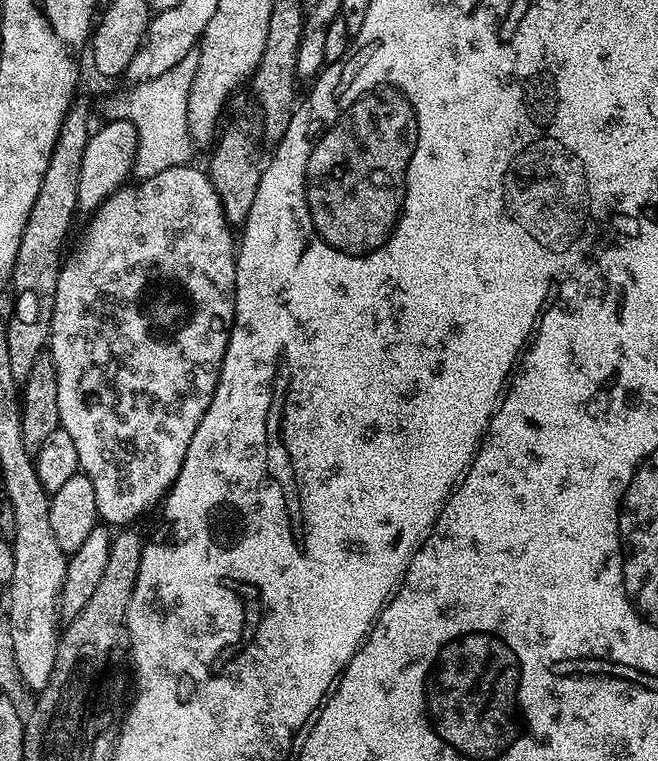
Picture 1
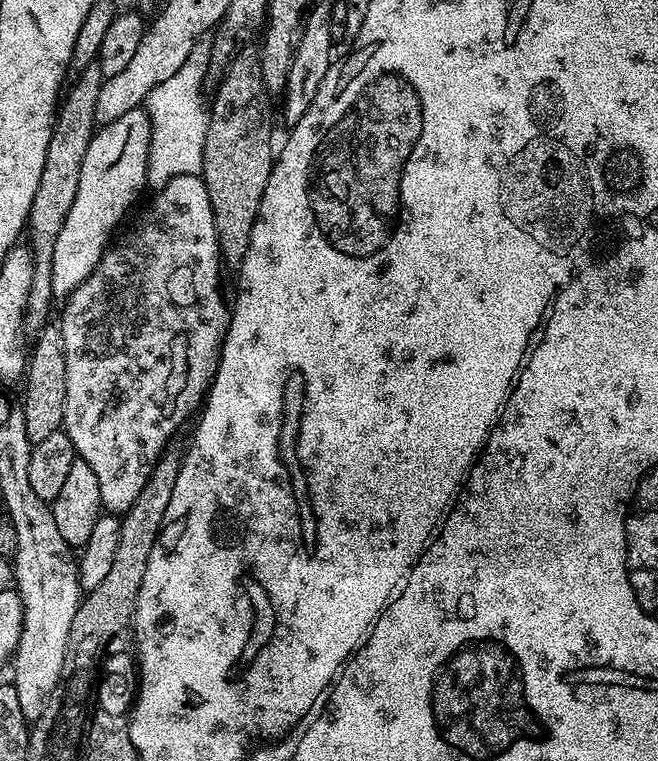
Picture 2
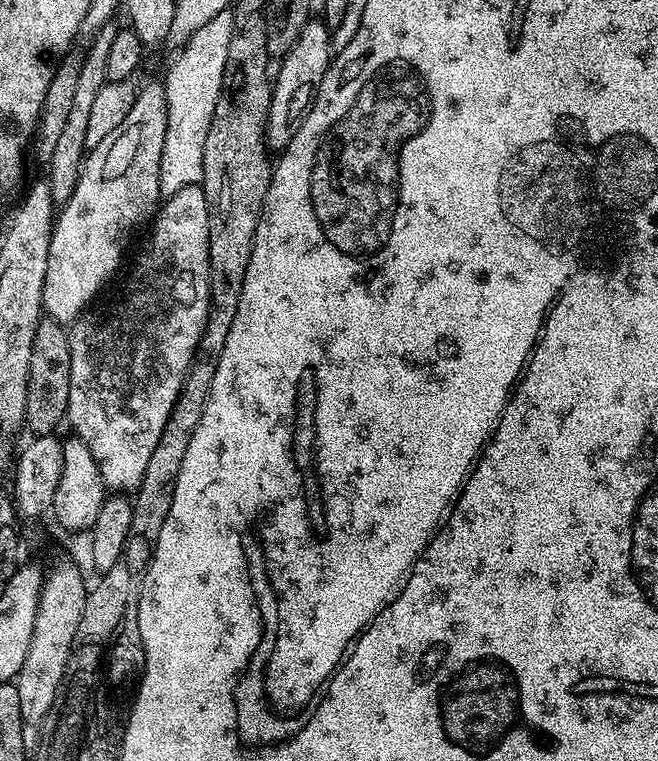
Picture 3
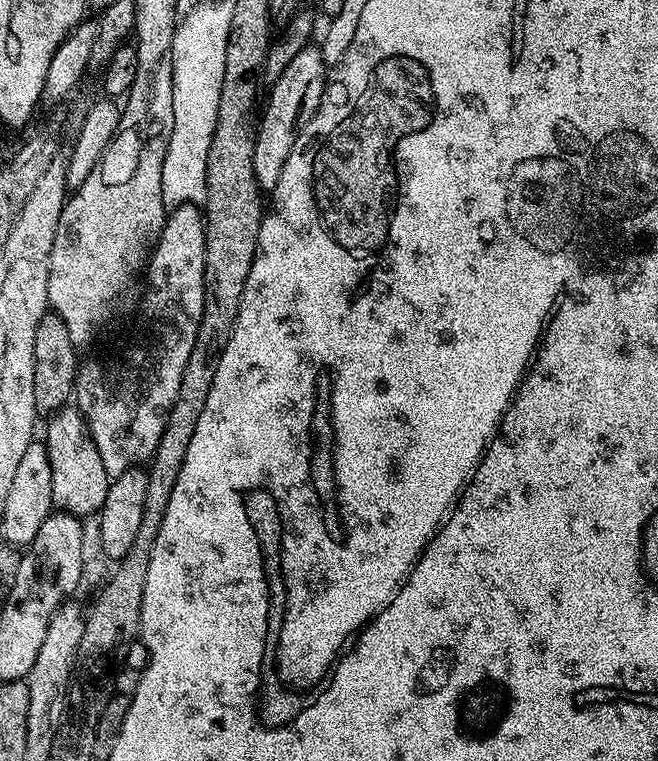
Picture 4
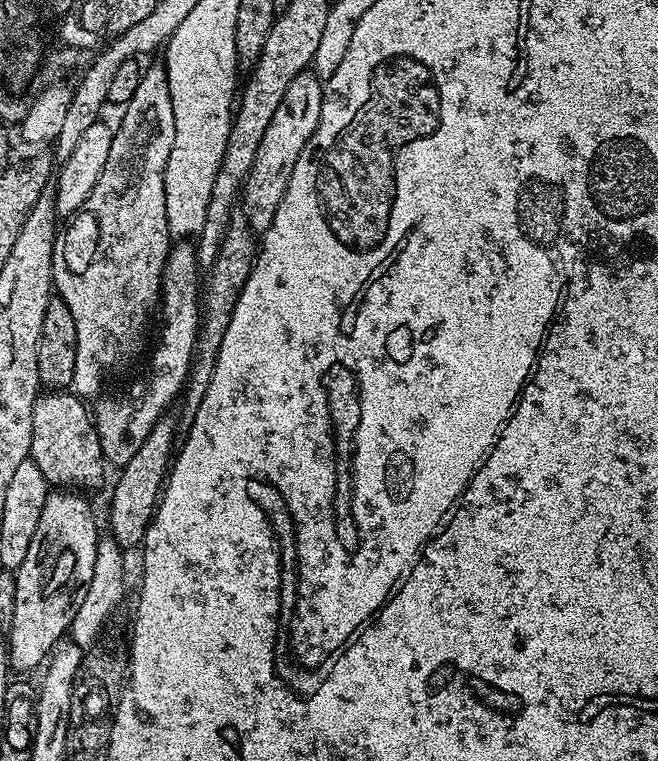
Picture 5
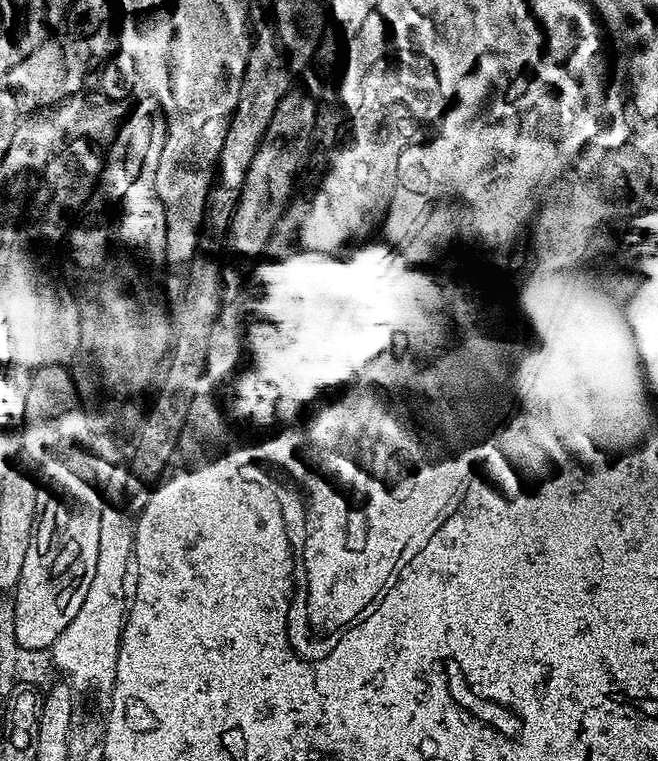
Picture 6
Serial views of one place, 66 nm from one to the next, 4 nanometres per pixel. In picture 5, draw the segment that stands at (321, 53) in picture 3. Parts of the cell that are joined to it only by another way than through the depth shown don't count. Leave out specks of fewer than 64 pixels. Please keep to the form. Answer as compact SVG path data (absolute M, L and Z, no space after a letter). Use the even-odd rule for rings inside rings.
M312 70L300 72L298 78L286 86L286 94L282 94L282 102L274 118L270 118L266 134L262 134L262 143L254 154L254 166L250 166L250 174L242 185L242 212L253 233L262 234L272 225L278 202L282 202L282 194L286 194L290 174L294 174L294 162L298 162L298 154L302 154L306 142L310 142L310 134L314 134L318 126L323 97L321 77L316 77Z

